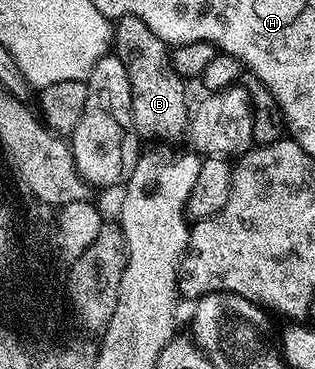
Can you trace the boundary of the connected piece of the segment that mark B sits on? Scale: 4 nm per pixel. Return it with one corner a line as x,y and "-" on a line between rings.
122,16
120,20
116,21
113,30
113,42
112,47
115,49
115,55
125,62
127,66
127,78
131,82
131,110
133,111
133,121
135,122
135,130
137,131
138,137
145,138
145,136
153,136
158,132
161,136
182,136
186,135
189,127
189,117
191,115
191,104
185,101
185,86
186,81
178,76
176,70
173,68
173,62
171,59
171,48
170,45
163,42
163,38
159,38
159,34
155,34
155,30
151,30
151,26
147,26
147,22
143,22
138,16

